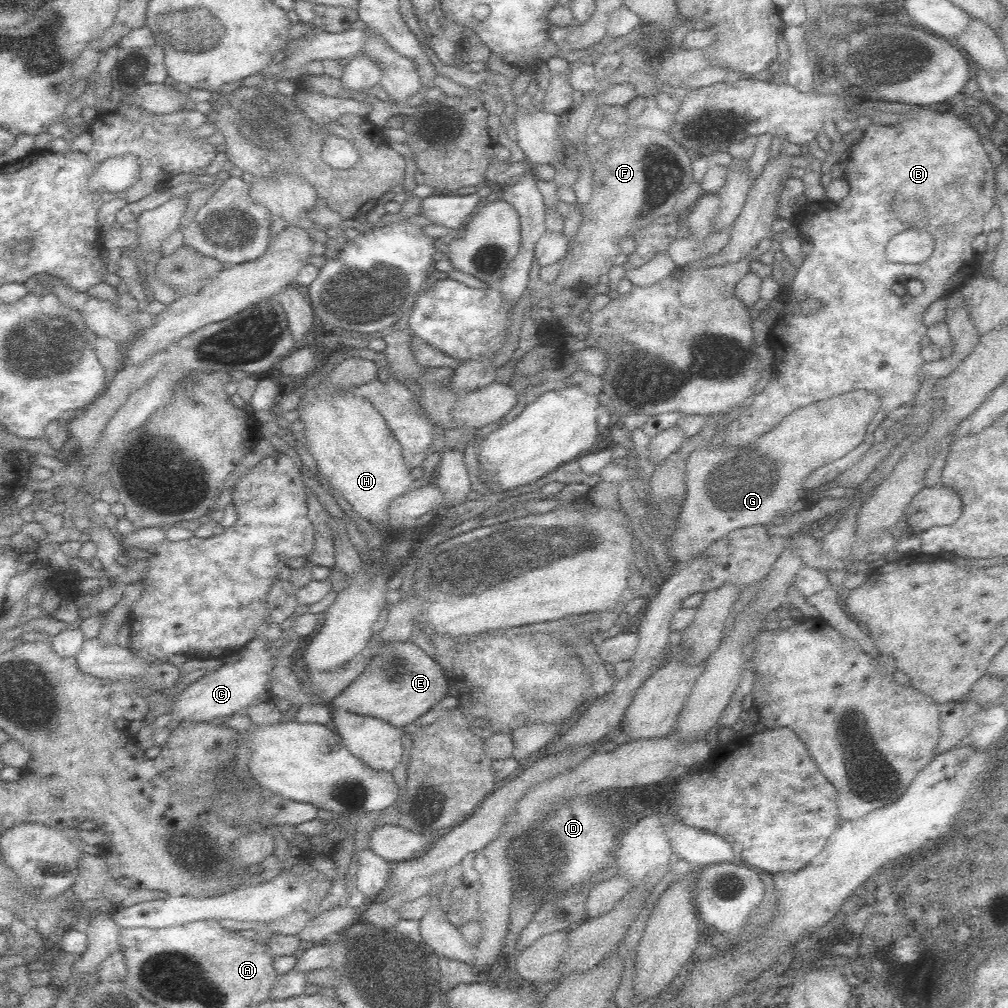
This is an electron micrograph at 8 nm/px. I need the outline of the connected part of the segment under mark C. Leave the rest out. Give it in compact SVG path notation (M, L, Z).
M253 638L237 651L240 653L240 660L233 664L224 663L218 670L207 672L202 678L177 693L171 710L175 722L204 722L220 716L226 718L245 712L246 708L255 704L258 698L270 689L270 672L281 660L275 656L277 649L270 644L270 641L263 638Z

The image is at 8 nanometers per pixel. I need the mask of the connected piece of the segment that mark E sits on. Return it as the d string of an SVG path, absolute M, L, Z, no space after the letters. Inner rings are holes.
M413 640L380 644L372 657L362 674L332 700L336 708L380 718L395 727L413 726L417 718L432 708L437 709L437 703L445 698L450 679L444 676L438 662Z

